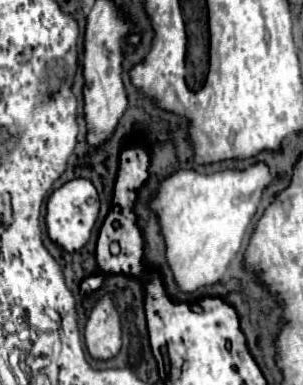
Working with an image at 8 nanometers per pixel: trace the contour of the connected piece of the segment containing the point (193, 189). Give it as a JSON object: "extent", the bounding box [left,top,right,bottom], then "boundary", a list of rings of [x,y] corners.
{"extent":[151,162,271,292],"boundary":[[[257,162],[245,170],[223,170],[213,174],[179,170],[159,184],[151,208],[159,214],[167,262],[181,290],[193,292],[201,286],[219,282],[225,276],[271,180],[271,168]]]}

